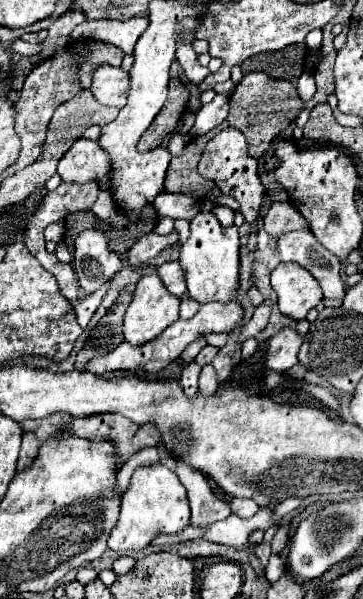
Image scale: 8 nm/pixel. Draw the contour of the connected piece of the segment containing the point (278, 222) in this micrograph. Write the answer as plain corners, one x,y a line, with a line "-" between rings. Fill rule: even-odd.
274,202
264,218
264,228
272,242
278,242
282,234
292,230
310,230
308,222
298,212
298,208
292,206
292,202

